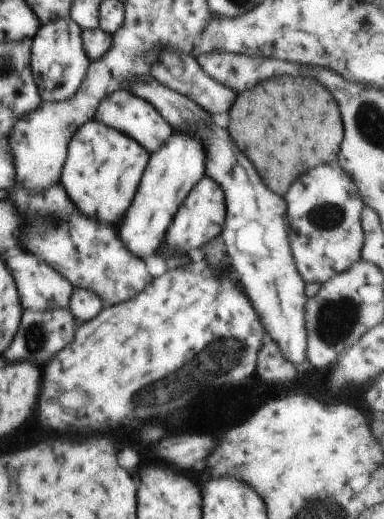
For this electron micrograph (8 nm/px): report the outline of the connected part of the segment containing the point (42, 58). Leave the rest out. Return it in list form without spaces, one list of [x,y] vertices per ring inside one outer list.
[[[69,16],[41,24],[32,39],[30,55],[31,72],[41,100],[53,104],[71,99],[75,95],[75,91],[84,83],[91,63],[84,51],[82,30]]]

